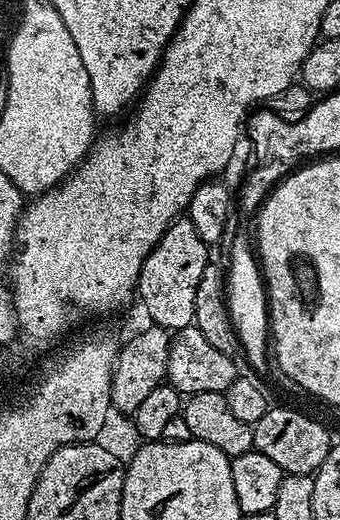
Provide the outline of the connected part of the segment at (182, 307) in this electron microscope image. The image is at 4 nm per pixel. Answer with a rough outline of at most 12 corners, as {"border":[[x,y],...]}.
{"border":[[181,216],[146,256],[138,302],[169,332],[194,323],[209,243]]}

